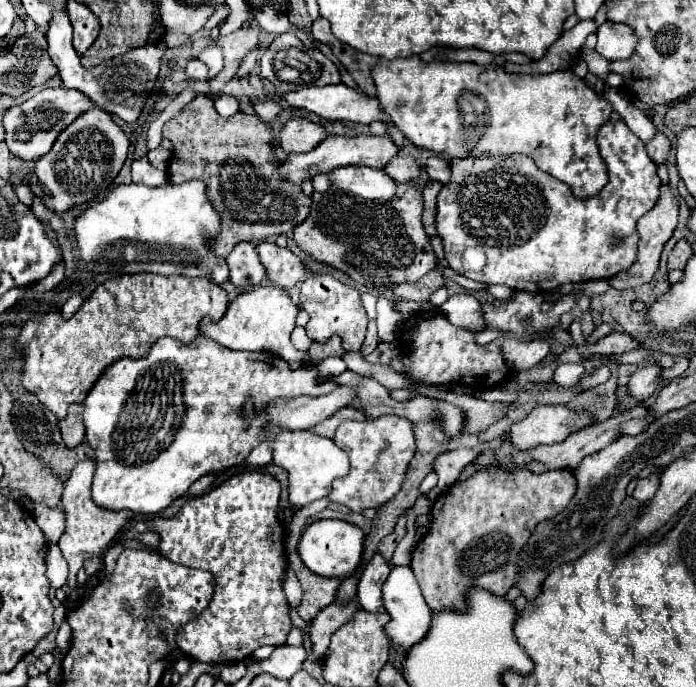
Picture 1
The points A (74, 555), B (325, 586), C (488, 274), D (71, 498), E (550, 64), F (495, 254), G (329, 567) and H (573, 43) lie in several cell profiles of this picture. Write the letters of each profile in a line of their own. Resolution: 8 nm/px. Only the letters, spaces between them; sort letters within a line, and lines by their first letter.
A D
B
C F
E H
G

